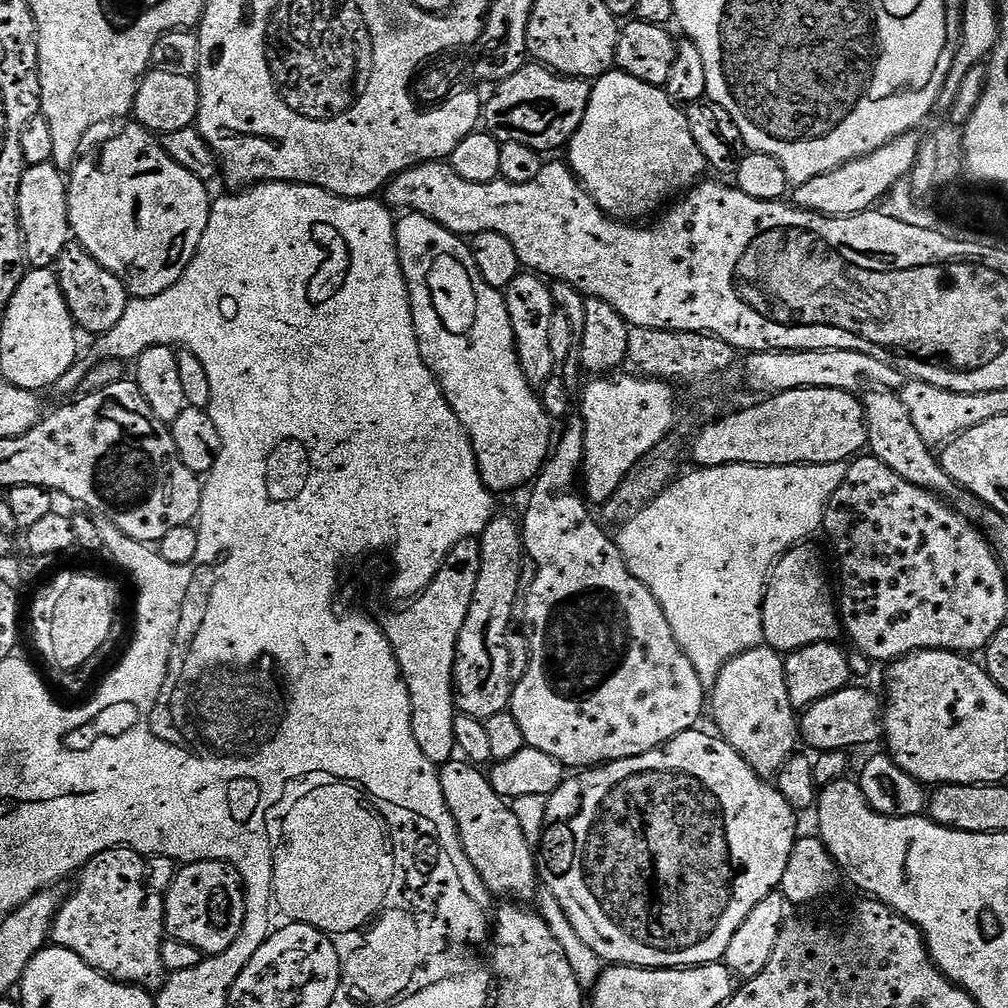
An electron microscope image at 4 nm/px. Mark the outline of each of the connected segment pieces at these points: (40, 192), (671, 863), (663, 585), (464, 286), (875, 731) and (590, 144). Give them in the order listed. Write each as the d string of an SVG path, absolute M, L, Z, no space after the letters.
M53 163L27 165L18 186L18 214L20 215L20 233L24 236L25 261L32 268L52 268L55 260L65 255L73 239L68 217L68 181L65 173Z
M693 730L678 734L678 738L666 742L661 748L655 748L646 754L638 754L634 758L616 760L613 764L602 764L581 771L579 774L569 775L560 785L560 789L548 797L546 827L538 841L539 879L542 881L543 887L554 894L554 898L558 902L558 906L562 906L566 918L570 918L570 926L574 926L578 938L582 938L582 942L586 942L586 946L590 946L590 950L594 950L594 954L598 954L601 961L607 962L609 965L627 964L630 968L694 968L698 964L715 964L723 961L726 945L730 943L730 938L734 938L734 930L738 930L738 926L742 926L742 922L746 922L746 914L750 914L750 910L754 910L754 906L758 906L758 902L762 902L762 898L766 898L766 894L779 889L782 874L786 870L786 862L790 862L790 850L798 839L798 831L796 832L797 809L792 808L790 802L786 802L786 798L782 798L780 791L765 777L761 776L759 772L755 772L745 762L744 757L738 754L738 750L730 747L719 735L713 734L711 731L709 731L710 733L700 731Z
M838 462L775 464L769 468L757 464L727 464L717 468L696 468L691 471L686 473L685 476L683 473L679 478L673 480L666 491L658 498L654 498L654 502L650 502L650 506L646 506L646 510L642 510L638 514L638 518L630 518L630 522L623 524L619 529L618 543L630 574L634 574L634 578L638 578L638 582L642 582L648 587L650 594L654 594L654 598L666 614L666 622L670 622L670 630L674 630L674 638L678 642L678 646L682 646L686 658L690 658L694 670L698 670L698 678L704 689L711 690L716 685L718 674L728 662L738 654L742 654L751 648L761 647L764 644L762 606L764 605L764 592L768 588L768 577L772 574L772 567L790 549L811 541L808 539L815 532L819 533L821 531L824 523L824 511L828 508L830 498L836 493L838 486L842 486L842 482L846 482L848 464L839 464Z
M408 212L401 216L404 217L399 217L396 220L396 249L398 250L404 281L408 287L408 297L412 307L412 321L418 338L418 350L422 350L422 362L426 362L428 369L436 375L436 381L439 382L440 389L444 392L446 402L450 402L454 414L458 414L458 422L462 422L462 426L468 431L468 437L476 455L476 465L480 471L480 477L488 487L489 492L501 494L500 492L512 492L515 488L522 487L523 484L524 487L531 485L548 461L550 449L554 444L554 432L552 436L554 421L544 409L544 404L540 400L537 389L528 381L526 374L522 374L522 366L518 362L518 354L516 353L514 330L510 326L510 314L506 310L503 291L490 286L486 282L486 278L482 278L482 274L478 274L478 266L474 266L471 247L461 237L456 236L450 230L446 230L438 222L434 222L417 212Z
M849 686L814 702L809 708L803 709L802 715L798 720L798 736L801 741L804 740L813 748L813 753L822 752L843 752L860 748L863 744L872 744L875 740L879 741L884 734L884 708L879 695L867 692L864 688L855 688Z
M619 70L607 72L592 84L586 118L582 118L582 126L578 126L568 141L567 152L568 167L594 203L613 220L625 222L640 222L651 212L659 213L669 201L693 187L706 172L704 155L698 150L698 142L694 142L694 134L690 134L685 109L671 100L663 87L647 84Z

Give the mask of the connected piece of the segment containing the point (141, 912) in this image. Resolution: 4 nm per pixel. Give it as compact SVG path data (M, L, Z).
M111 848L94 858L78 873L80 885L72 897L60 905L60 913L52 923L51 943L65 948L82 958L103 976L117 980L119 984L134 984L137 988L159 990L164 987L166 973L162 962L162 946L166 939L164 927L164 896L152 892L144 878L145 857L129 848Z

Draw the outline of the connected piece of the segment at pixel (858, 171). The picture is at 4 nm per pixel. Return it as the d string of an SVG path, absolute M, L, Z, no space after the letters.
M915 131L907 132L897 140L874 150L869 156L860 156L834 169L833 172L818 174L818 178L810 178L810 182L795 185L790 196L791 203L807 212L821 212L824 216L853 216L869 211L873 206L879 205L876 203L900 179L903 181L915 166L915 158L922 141L921 137L916 135Z

